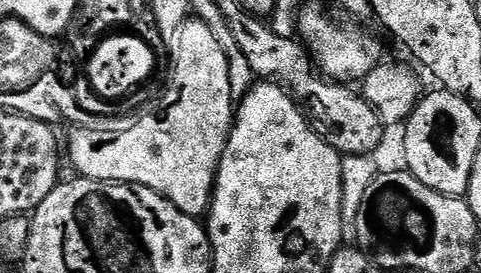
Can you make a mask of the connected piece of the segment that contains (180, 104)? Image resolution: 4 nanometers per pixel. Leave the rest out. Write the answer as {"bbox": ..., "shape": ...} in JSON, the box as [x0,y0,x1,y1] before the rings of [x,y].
{"bbox":[71,16,237,219],"shape":[[[198,16],[188,17],[173,41],[175,46],[173,42],[169,73],[158,97],[146,108],[132,112],[128,118],[72,129],[71,162],[82,177],[98,182],[127,182],[131,186],[144,186],[169,200],[178,210],[185,212],[185,216],[202,219],[211,209],[215,177],[231,135],[231,125],[235,123],[237,98],[229,84],[229,60],[225,56],[225,48],[221,48],[209,24],[202,22]]]}

